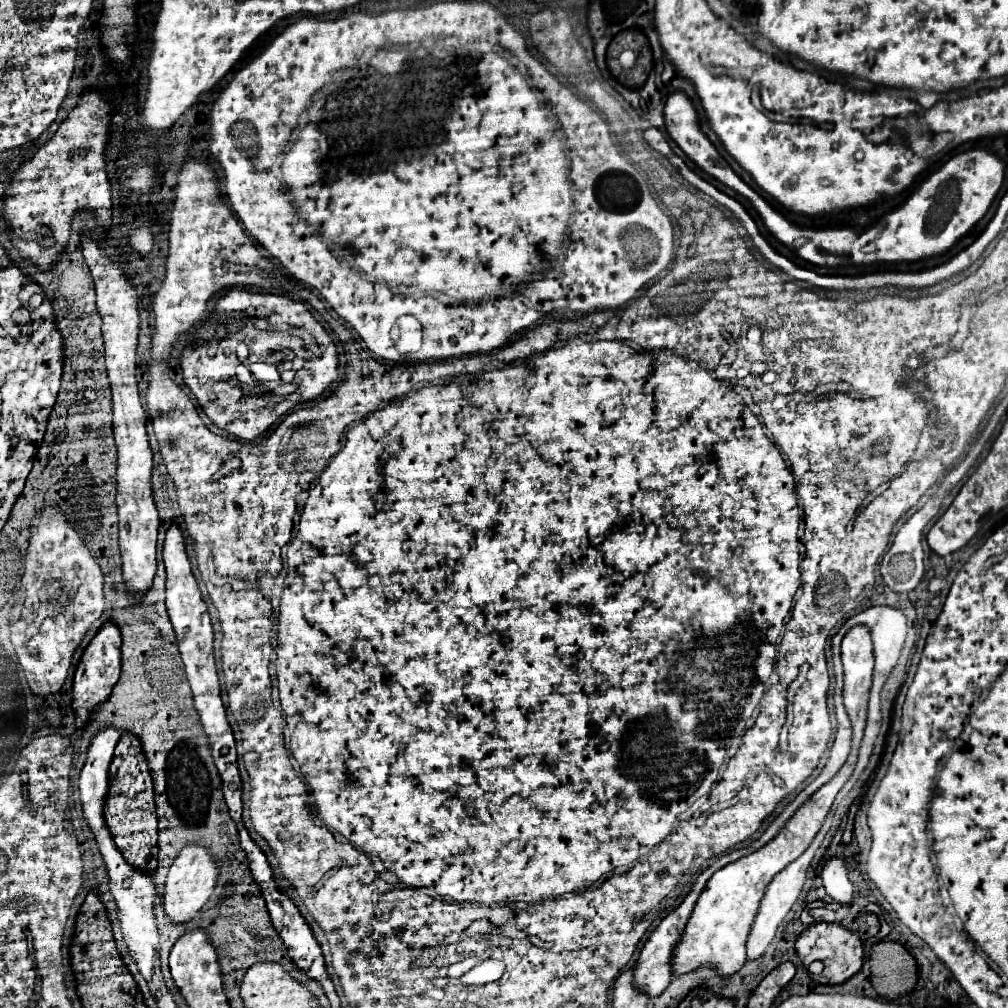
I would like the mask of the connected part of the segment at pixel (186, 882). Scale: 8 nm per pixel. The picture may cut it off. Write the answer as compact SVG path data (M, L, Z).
M186 846L180 856L174 860L174 864L168 870L164 892L162 892L162 906L164 906L164 916L168 918L170 924L186 924L190 922L200 908L206 904L210 898L218 878L218 868L216 860L208 850L200 850L200 846Z

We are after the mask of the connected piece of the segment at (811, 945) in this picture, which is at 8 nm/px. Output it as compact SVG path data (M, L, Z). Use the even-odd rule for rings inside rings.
M816 922L810 924L798 938L796 938L796 954L800 956L802 964L808 968L814 960L820 960L824 964L822 974L816 978L820 984L842 984L848 978L852 978L860 968L864 960L864 948L858 934L842 928L840 924L828 924L828 922Z

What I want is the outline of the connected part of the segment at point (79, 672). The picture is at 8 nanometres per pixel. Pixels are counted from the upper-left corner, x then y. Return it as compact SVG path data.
M104 624L102 630L94 636L90 646L84 650L84 656L74 674L74 692L72 692L72 708L76 716L76 726L84 728L92 710L110 698L114 684L120 678L120 632L118 626Z

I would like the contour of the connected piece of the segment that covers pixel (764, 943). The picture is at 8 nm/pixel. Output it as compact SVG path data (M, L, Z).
M820 830L820 832L816 834L814 842L808 846L808 850L806 850L800 858L796 858L794 862L790 862L790 864L788 864L778 876L774 876L774 880L768 884L768 890L766 890L762 902L760 902L758 914L756 914L754 924L752 924L752 928L750 928L750 934L748 934L748 942L746 942L748 960L758 960L758 958L766 952L768 944L772 942L772 938L774 938L774 934L776 934L776 928L778 928L780 922L782 922L782 918L788 914L788 910L792 908L792 904L794 904L796 898L800 896L802 886L804 886L804 878L806 878L806 868L810 866L810 862L812 862L812 858L814 858L814 852L820 848L820 844L822 844L822 840L824 840L824 836L826 836L826 834L822 834L822 832L824 832L824 830Z

